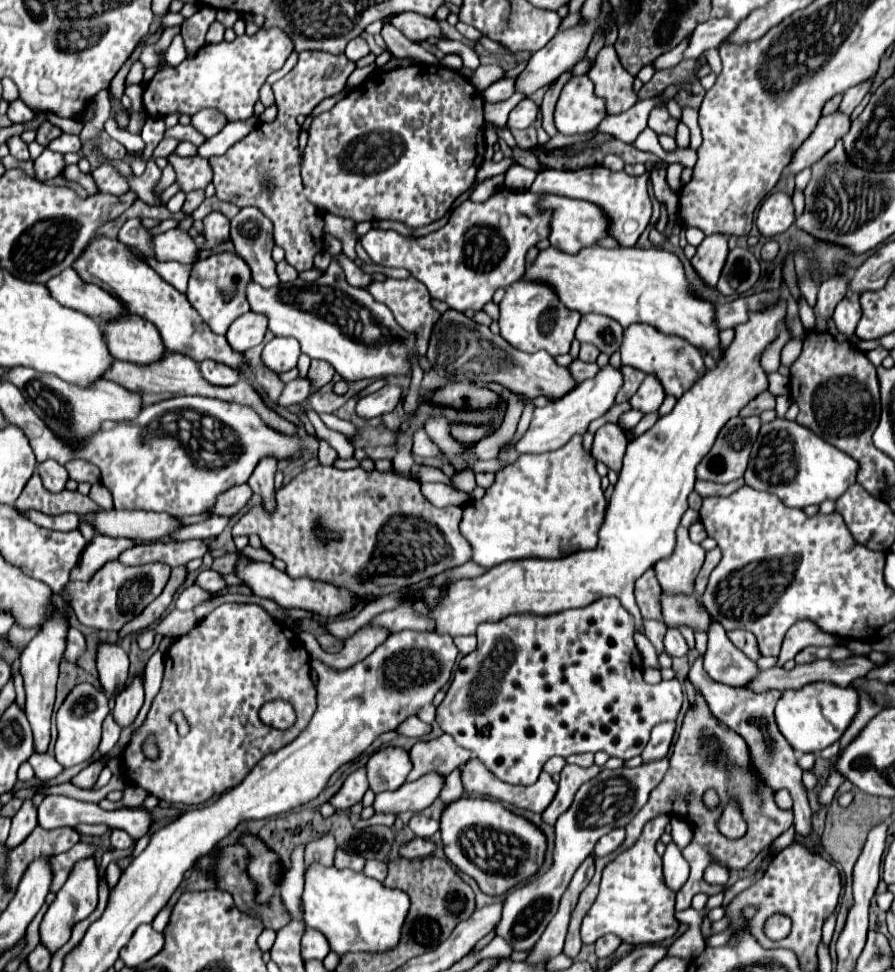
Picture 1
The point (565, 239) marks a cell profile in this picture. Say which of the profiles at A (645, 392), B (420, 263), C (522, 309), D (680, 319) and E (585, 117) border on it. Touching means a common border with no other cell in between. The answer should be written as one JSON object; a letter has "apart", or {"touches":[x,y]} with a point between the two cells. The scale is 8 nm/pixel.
{"A":"apart","B":{"touches":[543,212]},"C":"apart","D":{"touches":[573,252]},"E":"apart"}

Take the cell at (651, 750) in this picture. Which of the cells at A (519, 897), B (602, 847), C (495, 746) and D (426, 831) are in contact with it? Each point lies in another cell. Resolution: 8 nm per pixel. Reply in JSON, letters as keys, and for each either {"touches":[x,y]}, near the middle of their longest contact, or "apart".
{"A":{"touches":[655,759]},"B":"apart","C":{"touches":[651,730]},"D":"apart"}

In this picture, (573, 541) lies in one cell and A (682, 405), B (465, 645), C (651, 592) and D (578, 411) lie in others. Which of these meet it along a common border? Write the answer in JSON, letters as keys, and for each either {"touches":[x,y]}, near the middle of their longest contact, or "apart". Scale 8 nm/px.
{"A":{"touches":[561,556]},"B":"apart","C":"apart","D":{"touches":[552,449]}}

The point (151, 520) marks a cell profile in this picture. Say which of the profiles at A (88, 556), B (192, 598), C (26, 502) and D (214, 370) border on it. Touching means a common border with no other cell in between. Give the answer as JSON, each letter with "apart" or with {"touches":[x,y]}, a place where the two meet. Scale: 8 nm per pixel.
{"A":{"touches":[114,537]},"B":"apart","C":{"touches":[91,514]},"D":"apart"}

